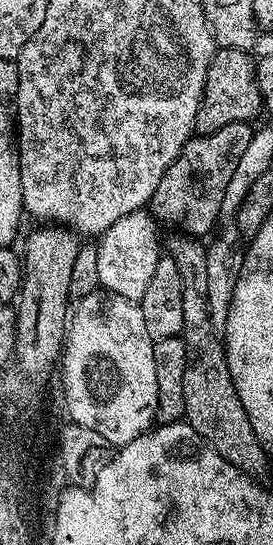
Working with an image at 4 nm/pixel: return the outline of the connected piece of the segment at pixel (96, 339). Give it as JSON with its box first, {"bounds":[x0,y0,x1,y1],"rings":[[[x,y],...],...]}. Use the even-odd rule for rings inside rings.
{"bounds":[59,290,157,446],"rings":[[[98,290],[87,294],[87,298],[76,301],[71,312],[71,319],[67,324],[65,343],[61,359],[59,361],[59,372],[61,368],[61,388],[65,391],[65,404],[69,407],[68,419],[79,426],[87,426],[87,430],[95,430],[104,438],[106,445],[120,446],[131,443],[136,436],[150,431],[157,420],[157,383],[155,382],[155,354],[153,353],[153,339],[147,334],[146,323],[143,320],[140,303],[117,296],[114,292]]]}

